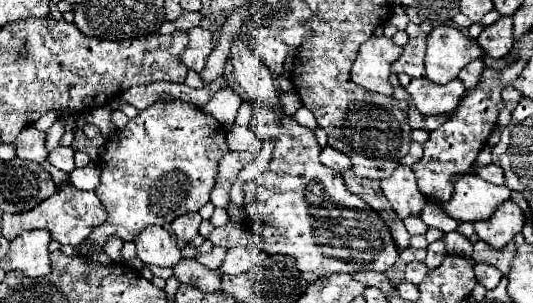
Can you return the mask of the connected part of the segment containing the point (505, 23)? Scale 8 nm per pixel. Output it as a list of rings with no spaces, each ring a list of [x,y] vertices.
[[[501,16],[495,24],[483,28],[477,44],[491,56],[503,58],[513,48],[513,20],[509,16]]]

